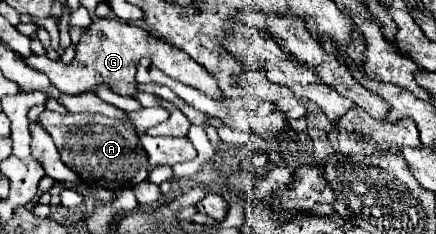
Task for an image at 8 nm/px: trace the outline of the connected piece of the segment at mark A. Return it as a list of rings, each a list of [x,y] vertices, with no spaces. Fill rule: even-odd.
[[[44,109],[40,113],[40,125],[50,133],[54,139],[62,161],[76,171],[76,175],[96,187],[104,189],[128,189],[142,181],[148,181],[148,155],[140,145],[138,135],[130,131],[130,127],[122,127],[116,119],[104,115],[60,115],[54,111]]]

